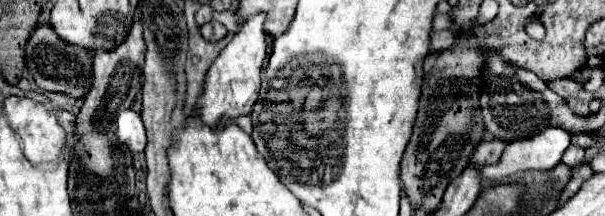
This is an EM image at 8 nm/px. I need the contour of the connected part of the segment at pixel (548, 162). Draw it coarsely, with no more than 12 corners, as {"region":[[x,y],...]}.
{"region":[[557,127],[509,141],[499,163],[481,167],[497,183],[519,171],[553,169],[571,135]]}

